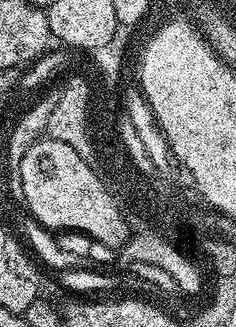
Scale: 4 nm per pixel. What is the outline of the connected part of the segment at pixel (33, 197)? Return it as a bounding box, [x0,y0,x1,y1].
[18,138,124,247]

